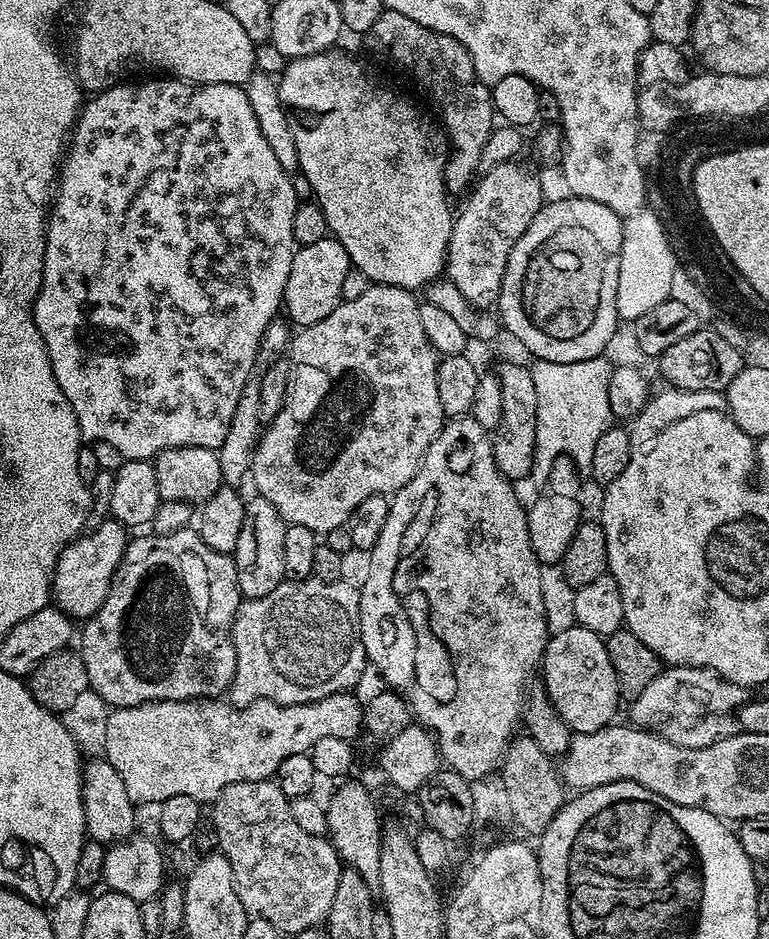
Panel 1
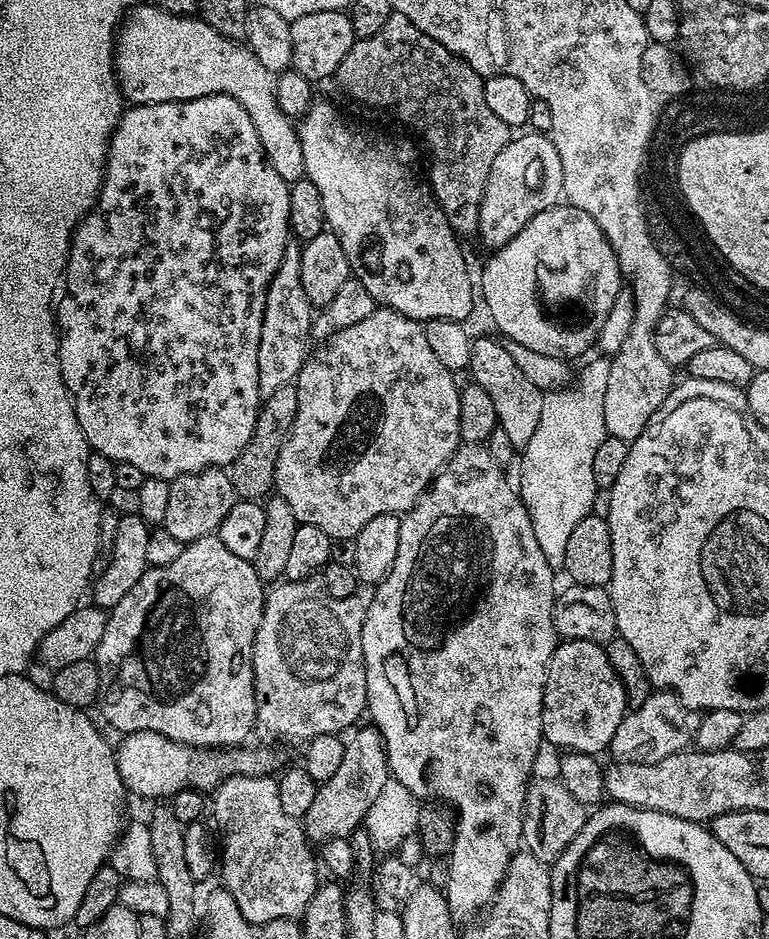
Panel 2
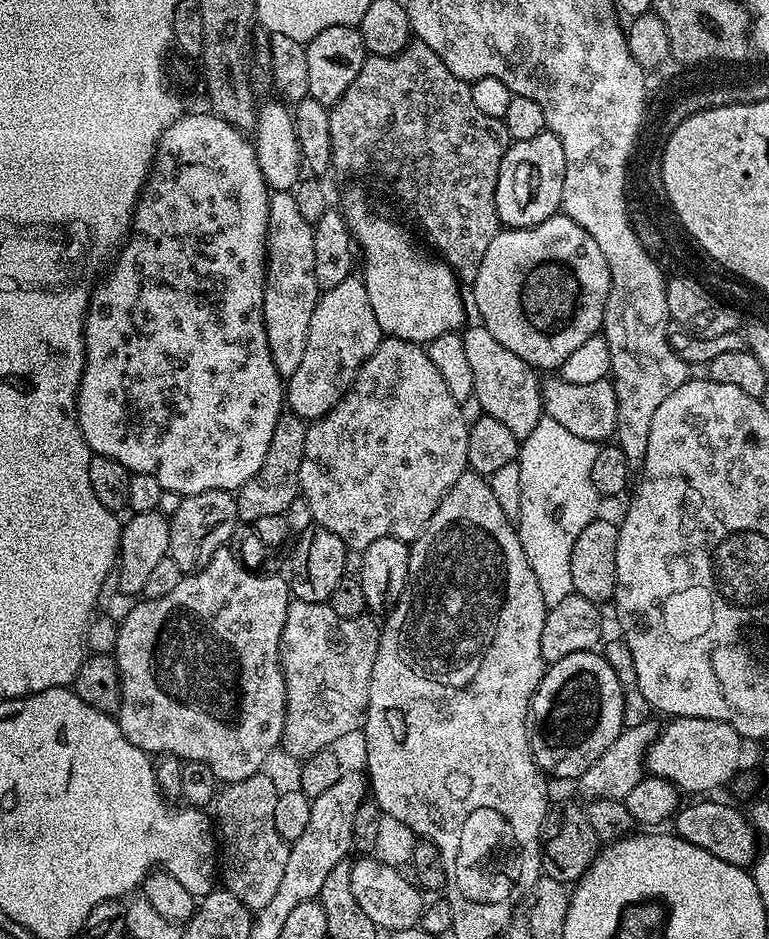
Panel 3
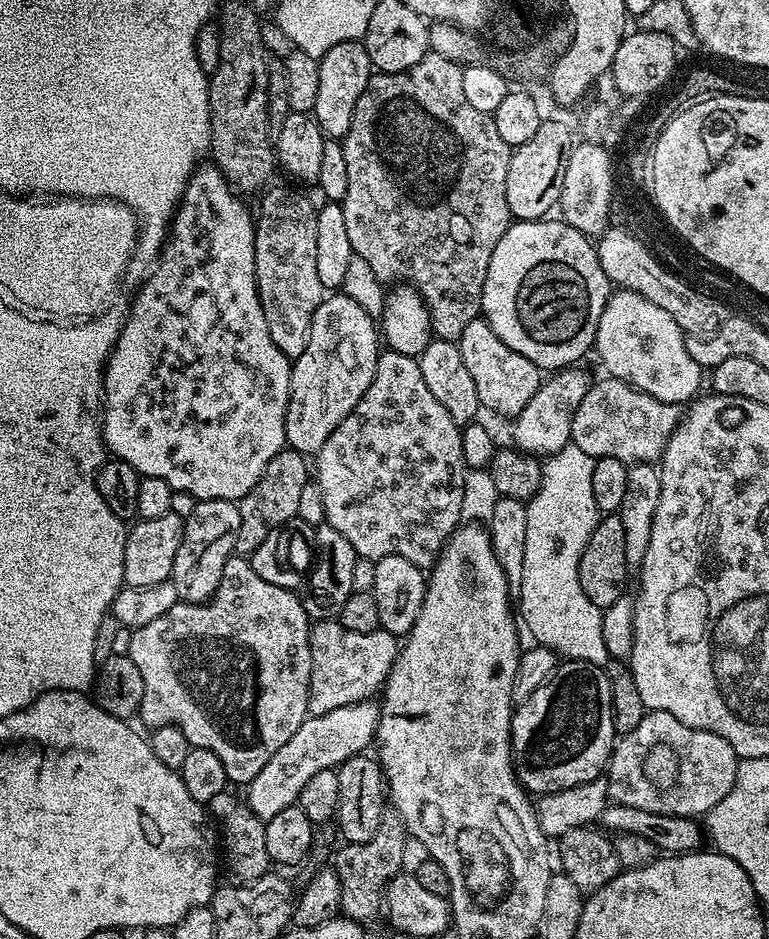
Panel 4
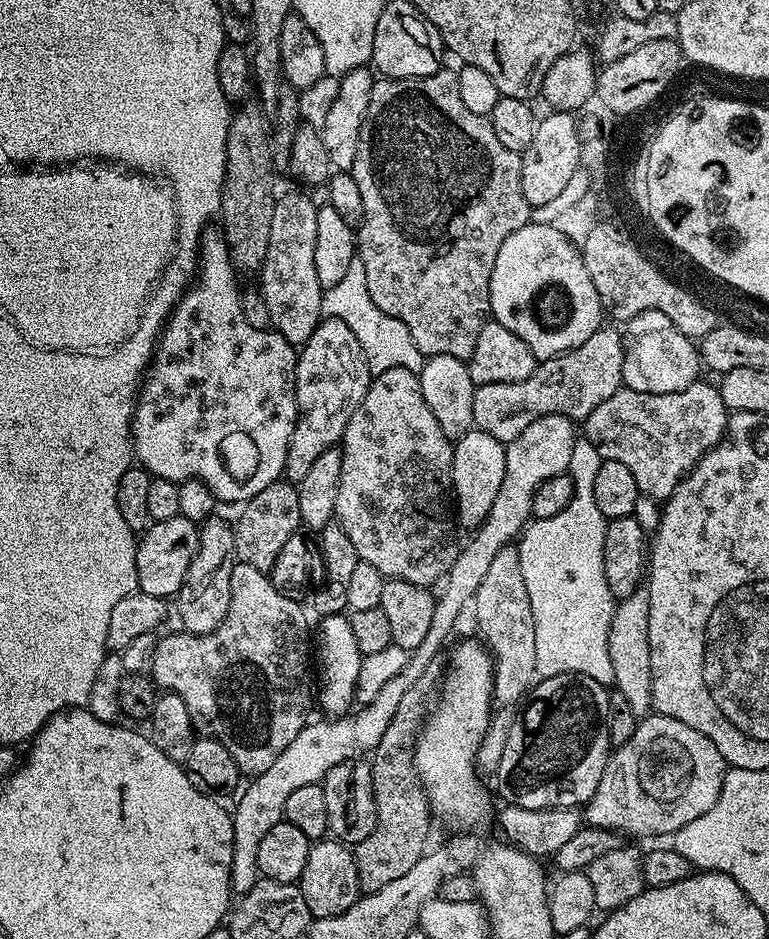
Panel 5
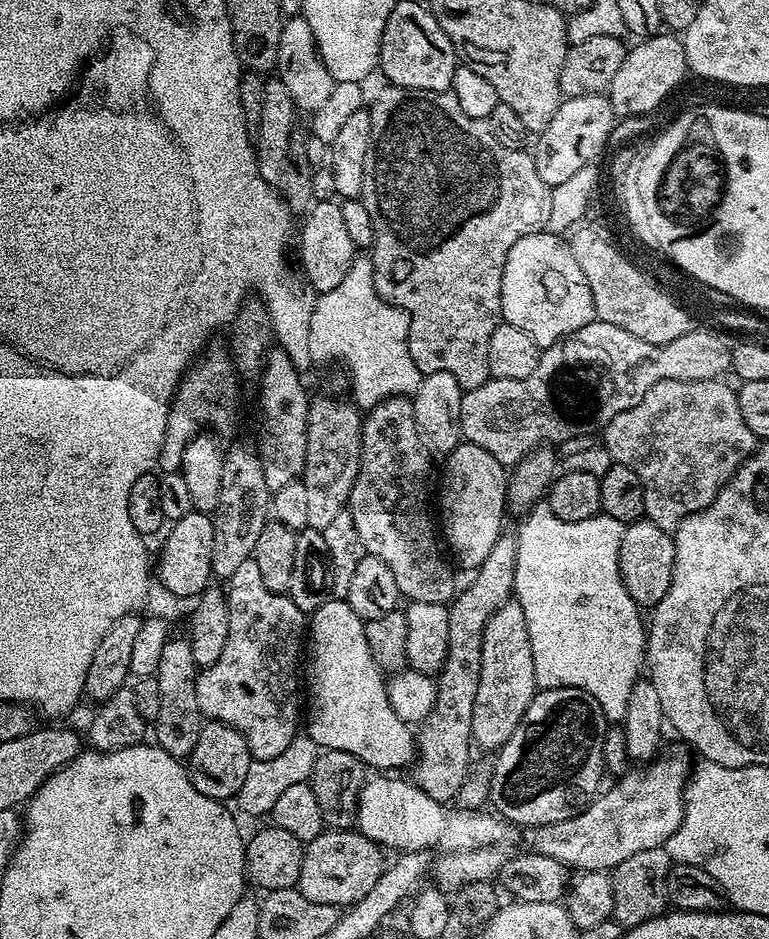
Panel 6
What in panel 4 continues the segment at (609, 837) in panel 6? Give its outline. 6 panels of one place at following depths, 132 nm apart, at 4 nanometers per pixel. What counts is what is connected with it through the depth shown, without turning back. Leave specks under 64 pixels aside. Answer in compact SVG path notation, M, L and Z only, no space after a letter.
M648 710L635 730L630 730L630 734L613 747L606 765L608 795L615 803L654 814L703 818L711 808L718 806L718 802L722 802L722 798L726 798L726 794L730 794L730 786L734 786L736 781L737 763L734 746L730 746L726 738L718 738L718 734L710 734L706 730L694 730L678 722L674 714Z

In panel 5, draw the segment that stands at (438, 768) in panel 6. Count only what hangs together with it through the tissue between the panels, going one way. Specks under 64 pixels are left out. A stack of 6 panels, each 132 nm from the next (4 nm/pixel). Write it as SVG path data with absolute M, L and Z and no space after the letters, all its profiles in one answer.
M439 659L432 662L422 679L406 690L402 702L398 702L398 710L394 710L394 718L390 718L390 726L386 726L386 734L382 734L378 746L370 753L376 825L374 834L354 848L361 893L377 892L382 890L382 886L402 878L402 874L414 867L414 862L424 857L429 847L428 827L434 821L434 813L428 805L428 795L416 777L412 751L416 749L416 737L420 735L430 708L428 695L431 692L433 695L434 689L441 683L441 666Z

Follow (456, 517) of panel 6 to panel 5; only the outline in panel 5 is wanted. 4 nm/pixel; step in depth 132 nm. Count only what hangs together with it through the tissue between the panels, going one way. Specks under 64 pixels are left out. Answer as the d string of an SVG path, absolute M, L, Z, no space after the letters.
M473 427L461 440L452 446L452 495L454 512L459 523L469 530L484 523L490 514L494 498L501 489L506 474L505 444L498 438L486 434L481 428Z

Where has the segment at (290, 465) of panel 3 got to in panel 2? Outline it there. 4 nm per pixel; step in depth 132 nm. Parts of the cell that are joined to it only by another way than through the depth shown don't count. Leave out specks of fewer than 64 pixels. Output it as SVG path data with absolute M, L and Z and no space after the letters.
M295 383L282 386L270 397L262 400L260 413L254 426L254 434L250 434L250 442L246 442L246 450L242 450L242 454L238 454L236 461L230 465L232 485L237 497L260 502L273 491L276 482L274 470L278 466L278 454L282 454L282 446L294 426L294 418L297 414L298 394Z

